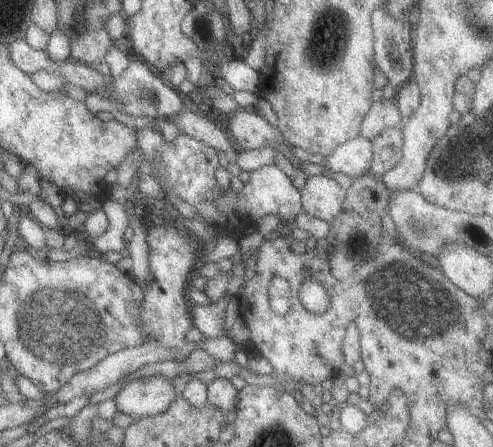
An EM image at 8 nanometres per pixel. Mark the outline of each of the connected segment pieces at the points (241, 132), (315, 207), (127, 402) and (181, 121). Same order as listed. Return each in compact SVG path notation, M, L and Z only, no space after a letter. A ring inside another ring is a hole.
M243 108L236 110L227 128L242 149L276 148L279 143L284 143L278 127L272 126L262 116Z
M331 176L307 177L300 192L302 212L314 218L331 221L343 211L345 189Z
M144 376L128 381L116 394L116 408L134 418L158 415L176 401L178 390L170 378Z
M182 110L180 114L165 120L175 124L180 134L191 136L194 140L199 140L218 152L224 152L230 164L234 164L237 151L234 150L230 138L207 114Z

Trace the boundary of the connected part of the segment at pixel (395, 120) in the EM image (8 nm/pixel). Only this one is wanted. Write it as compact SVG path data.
M382 98L373 101L368 114L362 120L360 125L360 135L368 140L376 138L384 128L401 127L404 125L406 118L398 112L395 101Z

